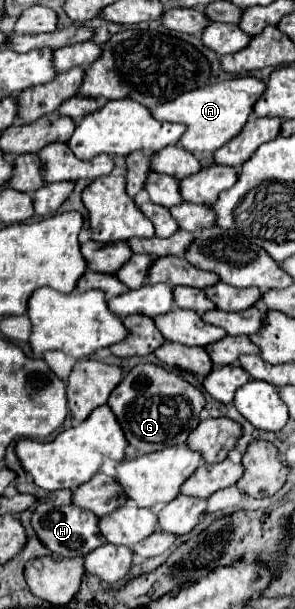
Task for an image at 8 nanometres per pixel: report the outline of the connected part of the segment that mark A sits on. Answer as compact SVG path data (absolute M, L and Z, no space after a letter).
M241 76L241 78L231 78L225 82L215 82L207 84L197 90L189 90L187 94L181 94L179 98L165 102L163 106L157 106L151 110L153 118L163 120L163 122L179 122L185 124L187 130L183 132L179 146L191 154L197 152L215 152L219 150L225 142L229 142L243 124L247 122L249 114L253 112L253 104L257 102L259 94L263 94L263 82L253 78L253 76Z

